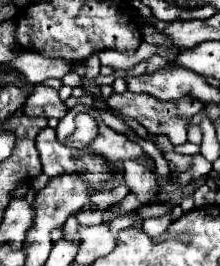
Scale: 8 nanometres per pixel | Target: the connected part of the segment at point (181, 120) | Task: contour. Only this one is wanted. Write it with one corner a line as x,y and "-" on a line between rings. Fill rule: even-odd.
130,91
122,95
114,93
110,97
102,97
102,101
112,109
122,111
122,115
140,121
148,129
148,133
166,135
174,145
186,141
188,119
202,111
198,103
162,103
152,95

